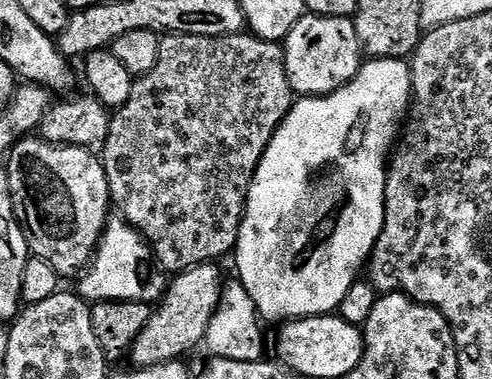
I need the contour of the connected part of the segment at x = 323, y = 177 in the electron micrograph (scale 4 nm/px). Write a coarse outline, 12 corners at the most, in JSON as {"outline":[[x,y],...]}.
{"outline":[[396,57],[302,96],[235,250],[266,322],[340,310],[413,99]]}

